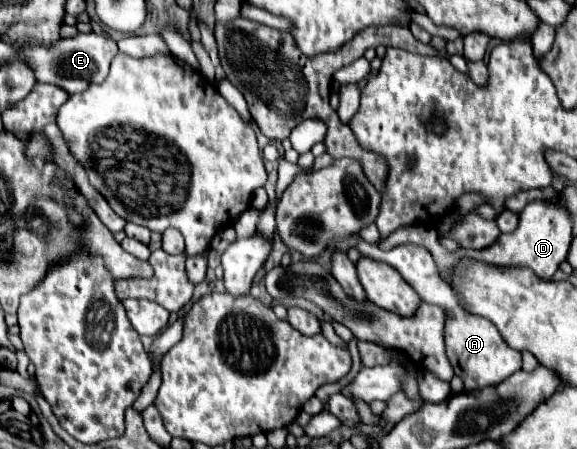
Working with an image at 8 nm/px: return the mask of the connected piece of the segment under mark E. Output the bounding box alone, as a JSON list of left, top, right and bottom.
[25,33,119,95]

